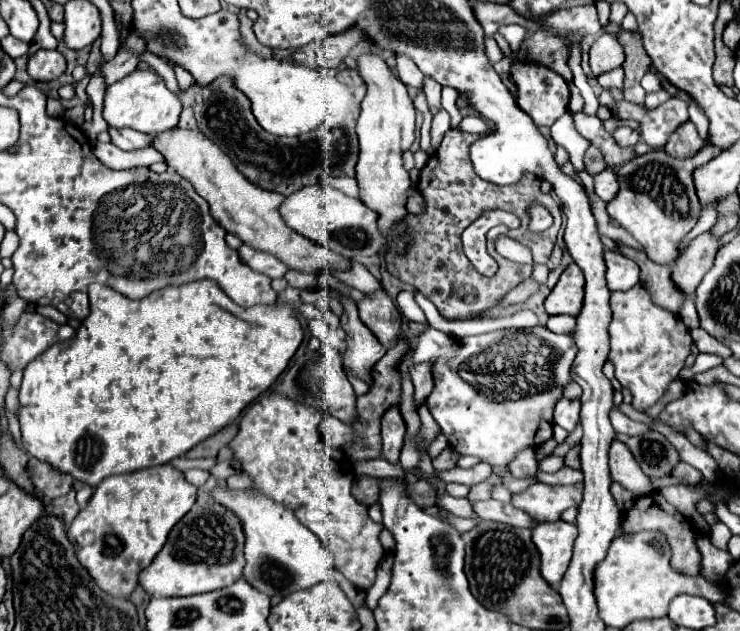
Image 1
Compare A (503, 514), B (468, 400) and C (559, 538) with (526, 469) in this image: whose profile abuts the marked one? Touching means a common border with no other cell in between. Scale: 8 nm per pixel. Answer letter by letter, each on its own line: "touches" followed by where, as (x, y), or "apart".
A: apart
B: touches (519, 451)
C: apart

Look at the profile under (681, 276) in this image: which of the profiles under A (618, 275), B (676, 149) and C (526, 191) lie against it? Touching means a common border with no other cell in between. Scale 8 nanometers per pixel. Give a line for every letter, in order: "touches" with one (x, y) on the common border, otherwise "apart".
A: apart
B: apart
C: apart

